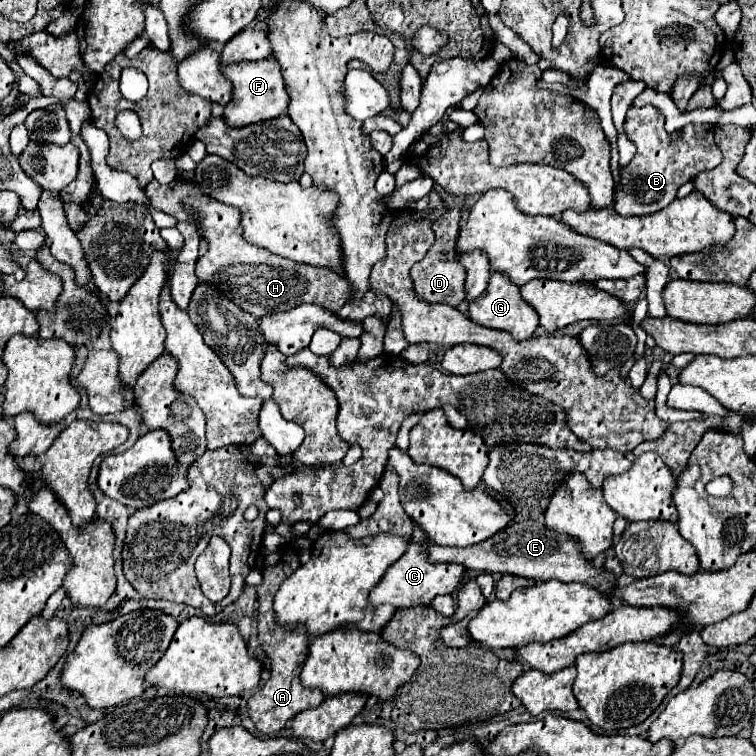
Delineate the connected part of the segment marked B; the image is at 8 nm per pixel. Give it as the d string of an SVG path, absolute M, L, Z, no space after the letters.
M630 106L624 120L624 134L636 146L636 154L628 166L620 168L620 184L614 194L614 210L622 216L644 216L666 208L682 184L694 180L696 174L712 170L722 162L722 152L714 142L712 124L686 124L674 140L664 130L664 114L654 106Z

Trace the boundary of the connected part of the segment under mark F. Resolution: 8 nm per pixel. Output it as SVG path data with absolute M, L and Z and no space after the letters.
M274 58L256 60L256 62L222 64L222 72L234 84L234 98L230 104L224 106L224 118L230 126L246 126L246 124L272 120L272 118L286 114L290 98L288 98L288 90L284 86L280 64Z

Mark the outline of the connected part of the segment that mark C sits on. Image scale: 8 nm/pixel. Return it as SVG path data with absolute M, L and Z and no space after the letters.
M414 522L414 538L410 540L410 546L406 550L406 554L392 564L384 578L380 580L380 584L372 590L372 604L392 604L394 608L406 608L406 606L420 606L420 604L430 604L436 596L440 594L452 594L458 584L464 578L466 568L460 564L438 564L438 562L430 562L428 560L428 538L422 532L422 528Z

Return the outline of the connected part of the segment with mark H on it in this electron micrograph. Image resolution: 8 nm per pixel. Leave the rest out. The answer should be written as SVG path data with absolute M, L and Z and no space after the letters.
M152 180L146 186L146 194L156 210L162 210L174 216L176 220L192 220L192 216L188 214L190 206L200 212L198 220L208 240L208 252L196 262L196 276L202 282L218 286L218 290L226 294L226 298L230 298L244 312L262 318L268 314L292 310L306 302L322 304L324 308L338 312L352 298L352 288L348 286L348 280L334 274L332 270L292 262L288 258L272 254L270 250L246 242L240 230L240 210L208 198L200 192L196 184L180 180L174 180L172 184L158 184L156 180Z

